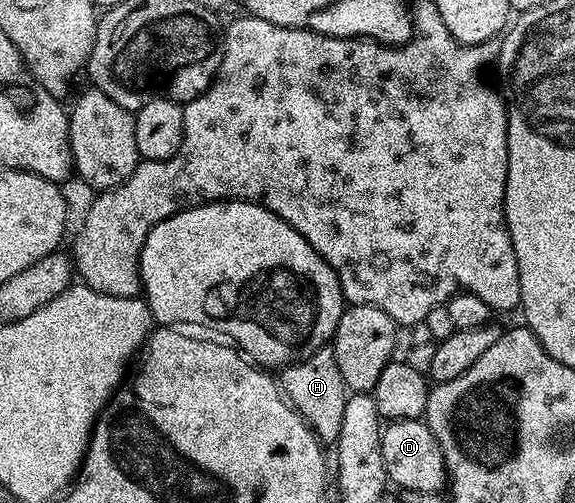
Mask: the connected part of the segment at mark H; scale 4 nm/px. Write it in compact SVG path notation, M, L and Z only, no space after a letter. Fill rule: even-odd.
M331 347L320 348L297 364L287 365L279 373L278 383L288 403L310 425L316 437L322 442L336 441L342 430L342 413L346 410L350 393L344 384L342 370L338 370L338 358L332 353Z

